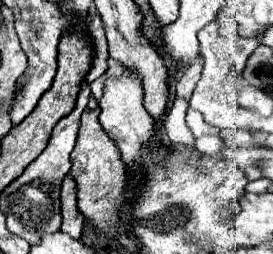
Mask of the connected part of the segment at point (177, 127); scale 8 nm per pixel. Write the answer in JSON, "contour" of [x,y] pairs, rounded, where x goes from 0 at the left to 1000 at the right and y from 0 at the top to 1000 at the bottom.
{"contour":[[[645,386],[630,425],[615,433],[615,449],[601,457],[601,496],[608,496],[608,520],[630,551],[630,567],[703,583],[718,543],[711,543],[711,528],[696,520],[689,488],[674,472],[681,433],[689,433],[689,394],[681,386]]]}

